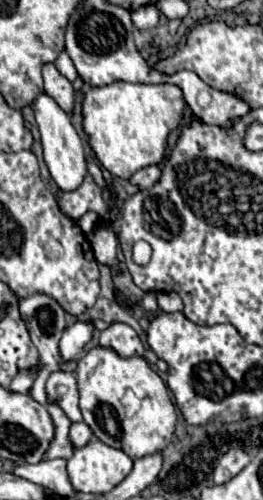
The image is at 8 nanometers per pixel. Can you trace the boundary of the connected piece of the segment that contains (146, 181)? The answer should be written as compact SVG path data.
M148 165L144 169L138 169L128 181L140 189L146 189L146 187L152 187L156 181L160 179L160 167L158 165Z

